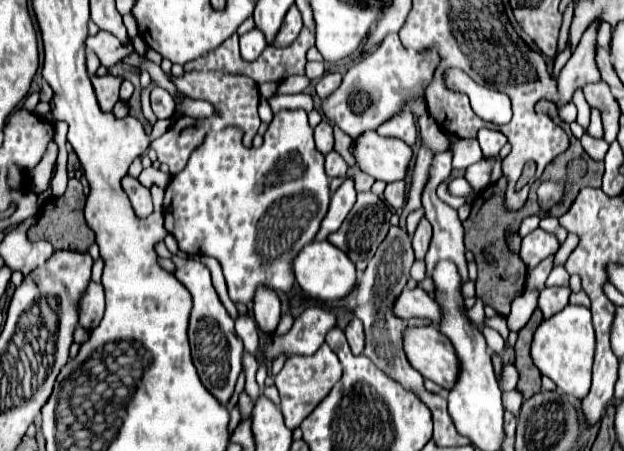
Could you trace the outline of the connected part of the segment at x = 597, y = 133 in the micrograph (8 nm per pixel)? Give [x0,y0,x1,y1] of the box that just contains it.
[587,110,603,138]

